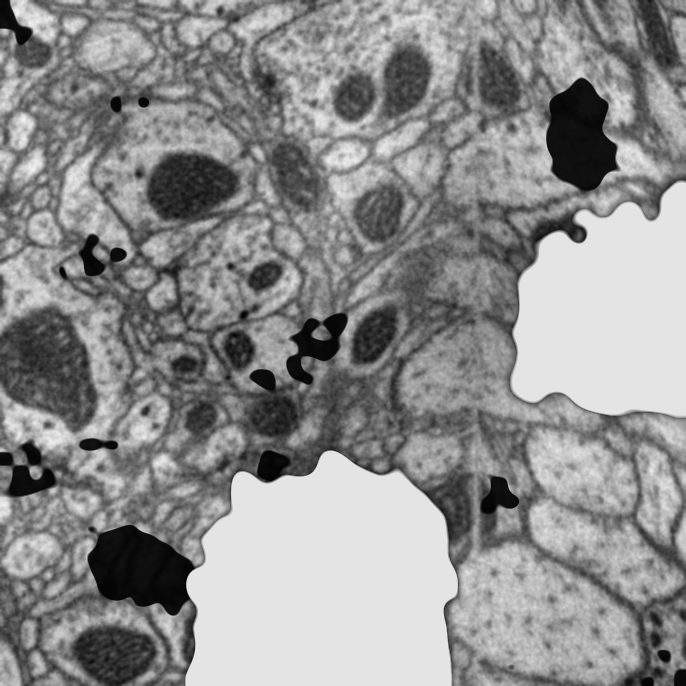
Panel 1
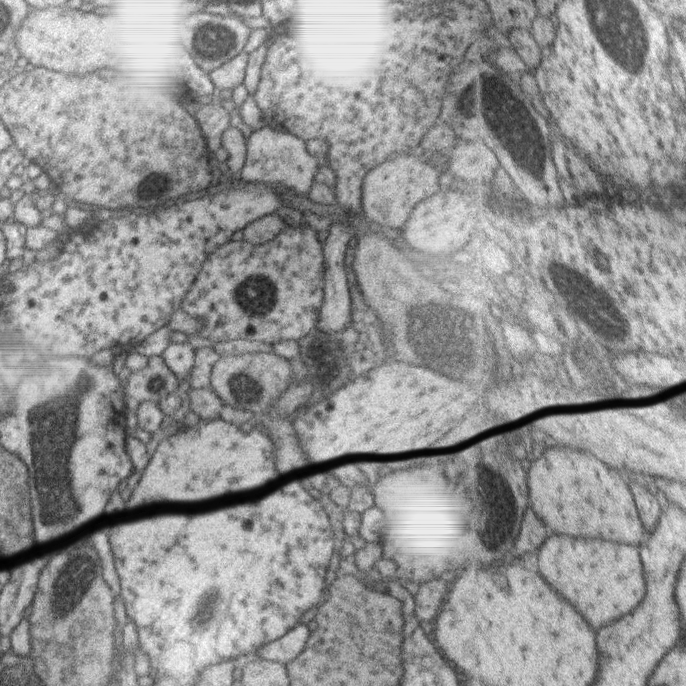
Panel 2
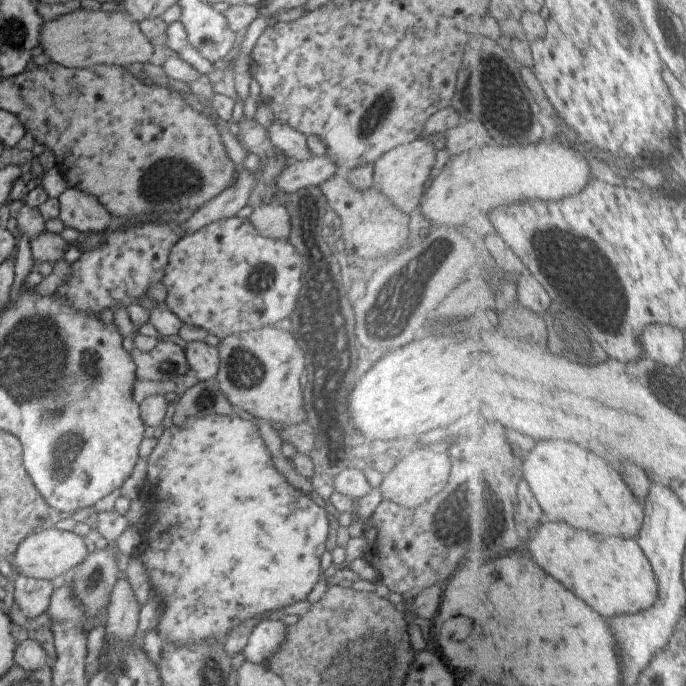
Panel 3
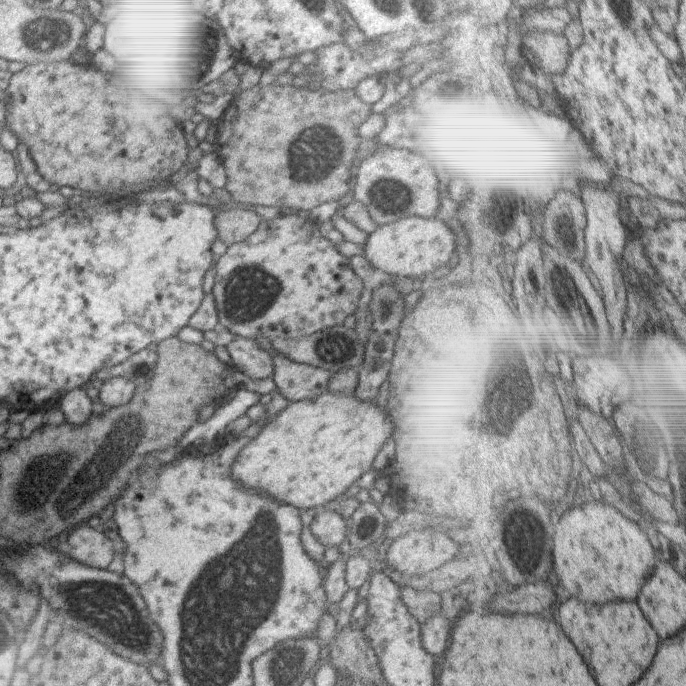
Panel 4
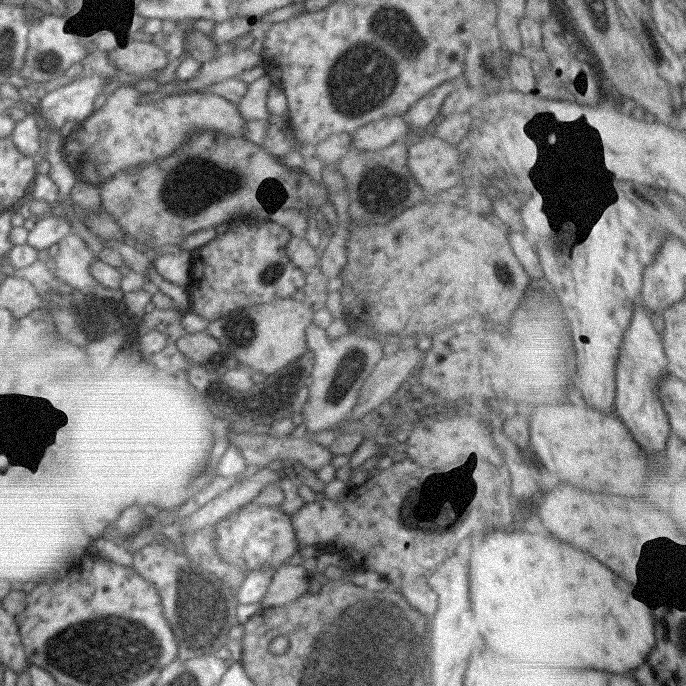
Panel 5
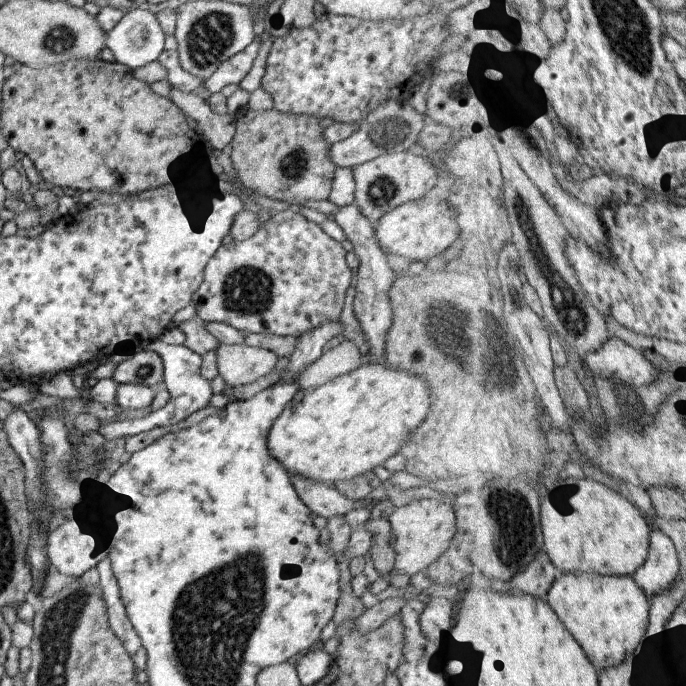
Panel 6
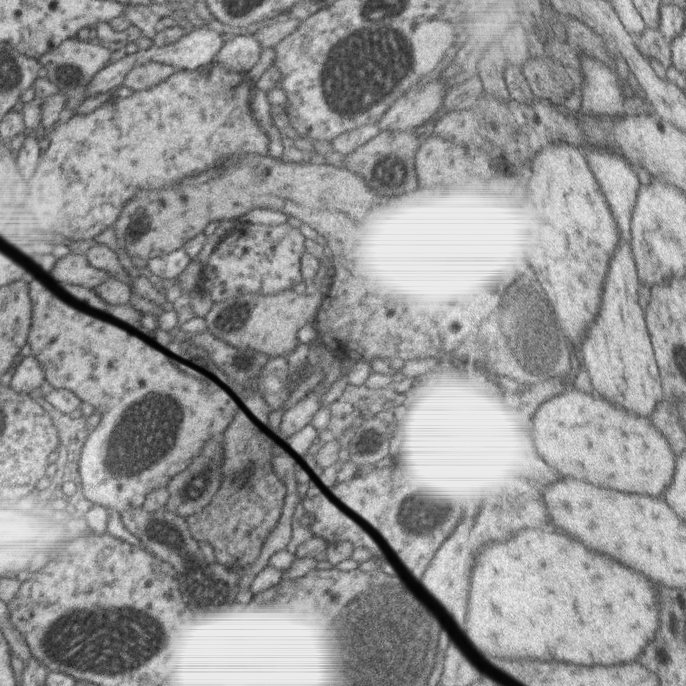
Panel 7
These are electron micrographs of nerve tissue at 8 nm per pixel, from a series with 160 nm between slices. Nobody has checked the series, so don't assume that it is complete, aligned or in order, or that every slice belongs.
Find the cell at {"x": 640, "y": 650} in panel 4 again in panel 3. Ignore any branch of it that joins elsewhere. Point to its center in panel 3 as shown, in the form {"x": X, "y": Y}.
{"x": 613, "y": 575}

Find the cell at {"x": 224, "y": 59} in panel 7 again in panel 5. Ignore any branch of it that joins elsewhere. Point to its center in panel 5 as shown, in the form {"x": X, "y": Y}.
{"x": 220, "y": 69}

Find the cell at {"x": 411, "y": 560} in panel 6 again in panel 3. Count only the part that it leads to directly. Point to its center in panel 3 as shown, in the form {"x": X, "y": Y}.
{"x": 419, "y": 475}

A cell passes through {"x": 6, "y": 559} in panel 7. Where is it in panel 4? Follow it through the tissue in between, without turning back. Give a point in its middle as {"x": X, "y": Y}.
{"x": 90, "y": 546}

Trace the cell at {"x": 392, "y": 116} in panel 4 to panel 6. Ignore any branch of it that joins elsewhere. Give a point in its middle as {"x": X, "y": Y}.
{"x": 372, "y": 140}

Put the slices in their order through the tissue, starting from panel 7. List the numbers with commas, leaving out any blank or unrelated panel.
7, 5, 1, 3, 2, 6, 4

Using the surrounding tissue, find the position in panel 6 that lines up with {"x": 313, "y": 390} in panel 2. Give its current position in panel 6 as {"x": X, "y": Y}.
{"x": 309, "y": 376}

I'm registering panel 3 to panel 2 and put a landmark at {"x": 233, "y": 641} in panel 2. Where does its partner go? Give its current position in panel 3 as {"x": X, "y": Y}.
{"x": 237, "y": 656}

